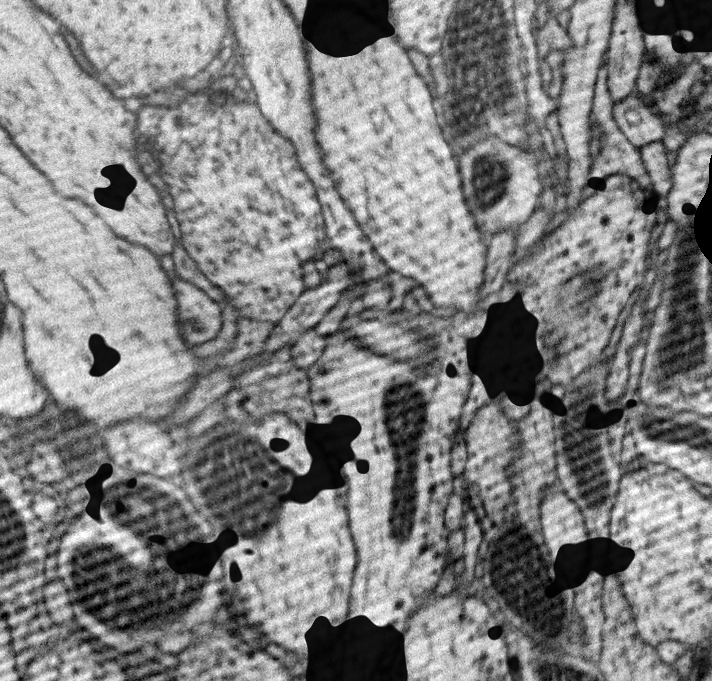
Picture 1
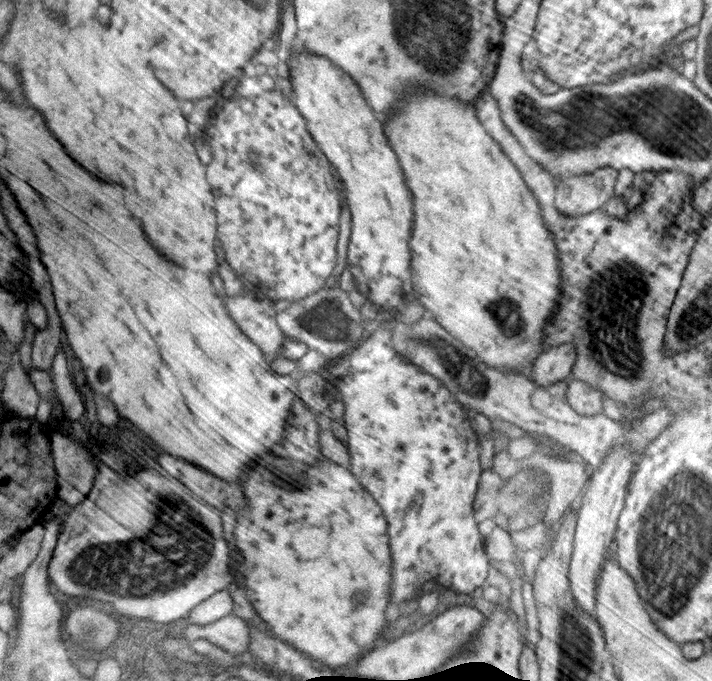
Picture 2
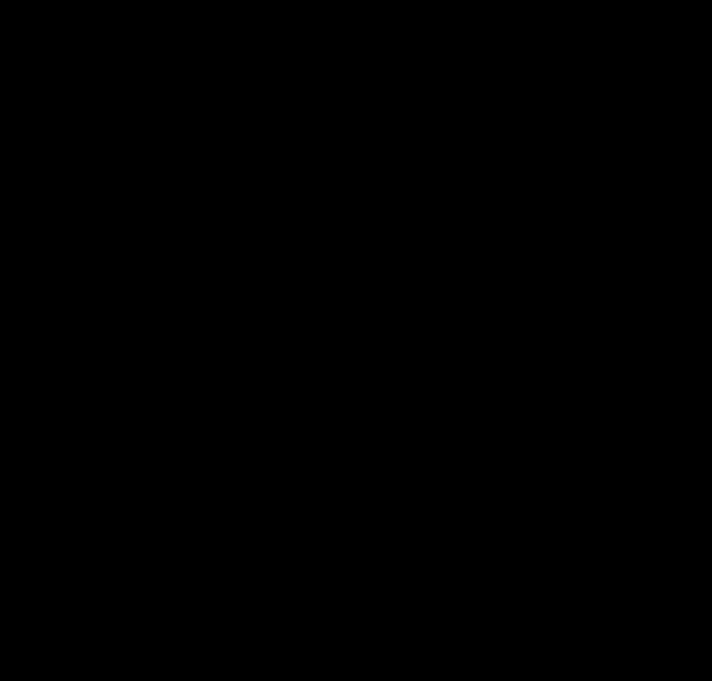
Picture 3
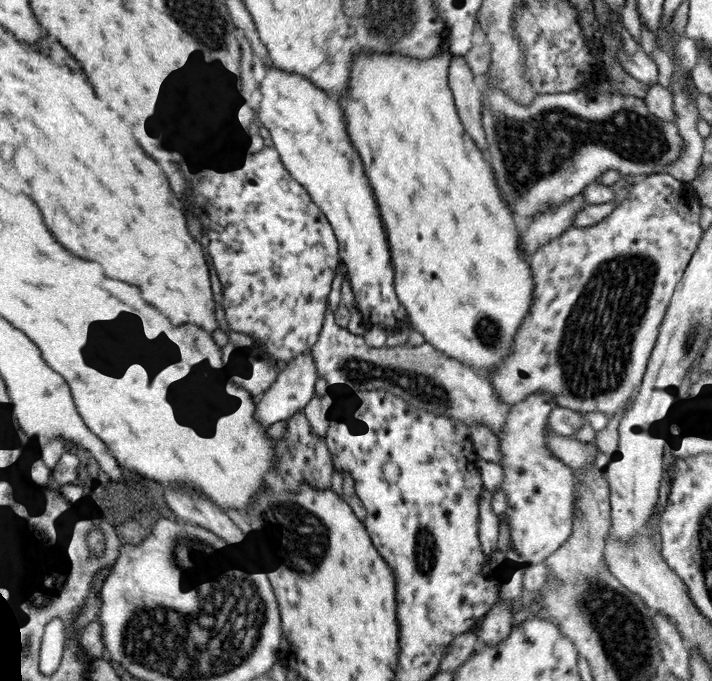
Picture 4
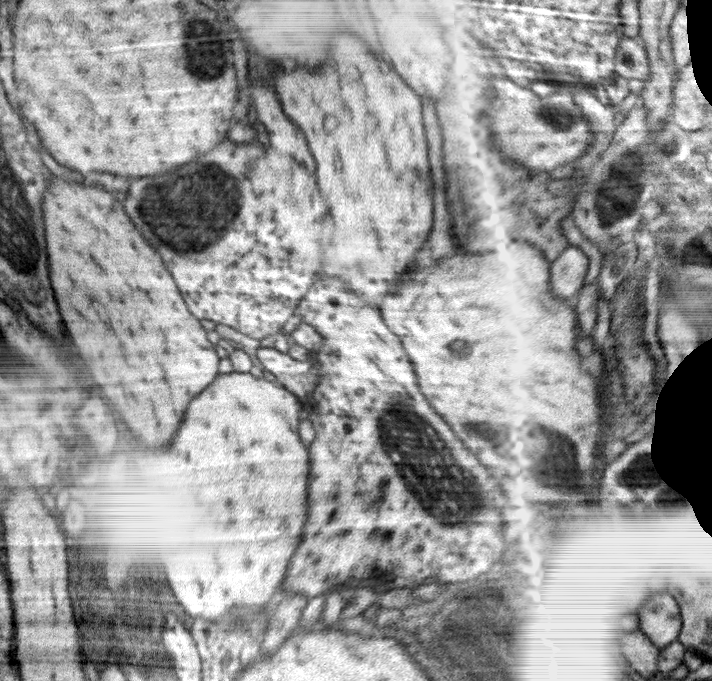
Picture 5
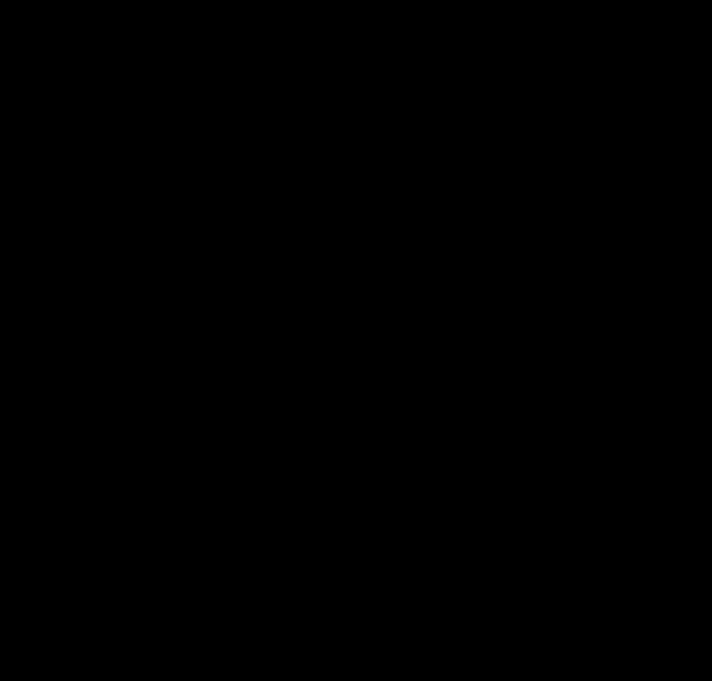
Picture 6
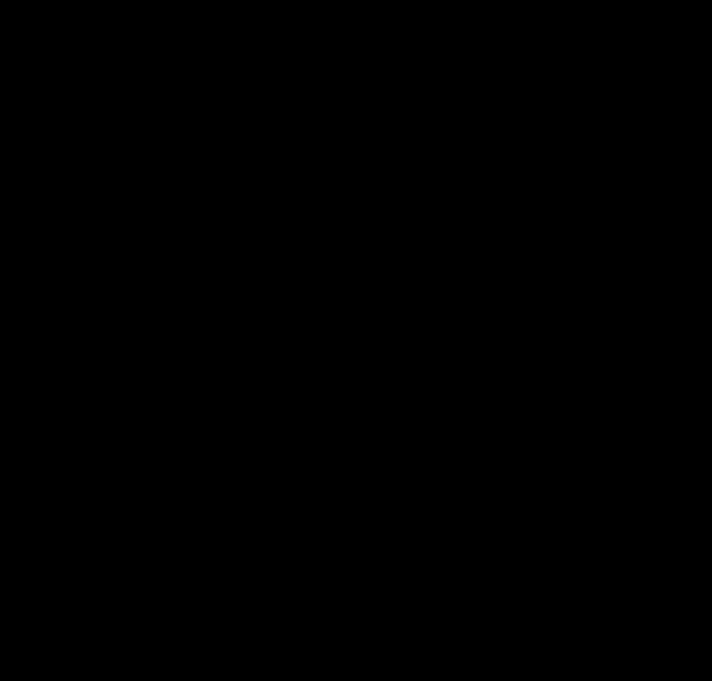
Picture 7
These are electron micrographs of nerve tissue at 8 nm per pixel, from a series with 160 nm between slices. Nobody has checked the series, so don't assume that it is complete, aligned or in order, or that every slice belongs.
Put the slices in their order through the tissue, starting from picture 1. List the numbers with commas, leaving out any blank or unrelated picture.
1, 4, 2, 5

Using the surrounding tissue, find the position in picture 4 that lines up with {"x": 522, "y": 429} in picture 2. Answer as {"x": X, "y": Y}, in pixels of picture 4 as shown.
{"x": 530, "y": 462}

